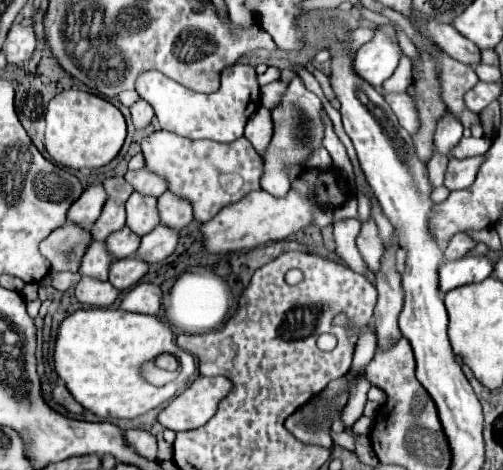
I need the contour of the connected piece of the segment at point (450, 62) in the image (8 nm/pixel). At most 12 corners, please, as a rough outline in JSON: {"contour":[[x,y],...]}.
{"contour":[[440,53],[442,99],[464,127],[480,125],[464,93],[478,81],[470,65]]}

